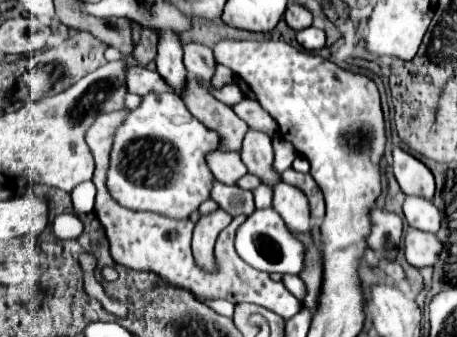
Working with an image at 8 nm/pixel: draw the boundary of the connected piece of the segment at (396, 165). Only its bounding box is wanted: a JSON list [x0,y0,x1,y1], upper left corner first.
[392,147,434,199]

